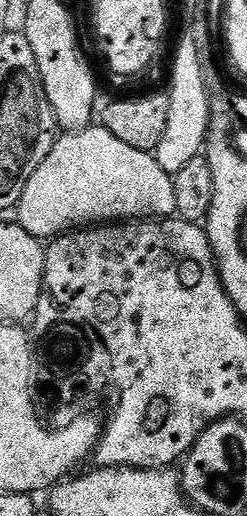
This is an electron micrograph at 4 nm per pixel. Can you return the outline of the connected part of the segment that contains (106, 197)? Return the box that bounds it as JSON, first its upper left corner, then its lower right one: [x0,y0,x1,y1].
[18,126,176,242]

